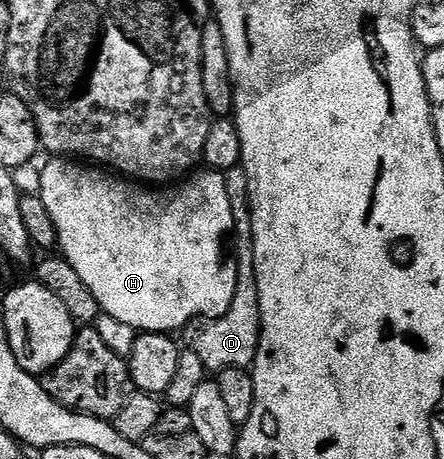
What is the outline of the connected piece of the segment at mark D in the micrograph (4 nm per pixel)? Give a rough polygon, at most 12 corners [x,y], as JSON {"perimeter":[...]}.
{"perimeter":[[226,174],[236,240],[236,289],[194,350],[219,374],[251,369],[260,349],[250,186]]}

